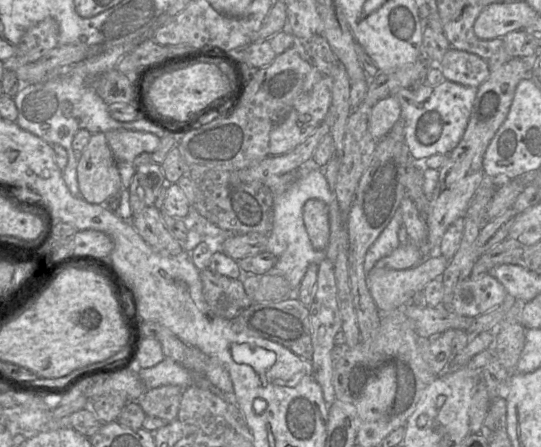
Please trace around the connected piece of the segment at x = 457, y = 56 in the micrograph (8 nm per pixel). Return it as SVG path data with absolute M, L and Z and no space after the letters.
M452 47L444 55L439 67L444 79L477 89L491 71L487 62L478 55Z

